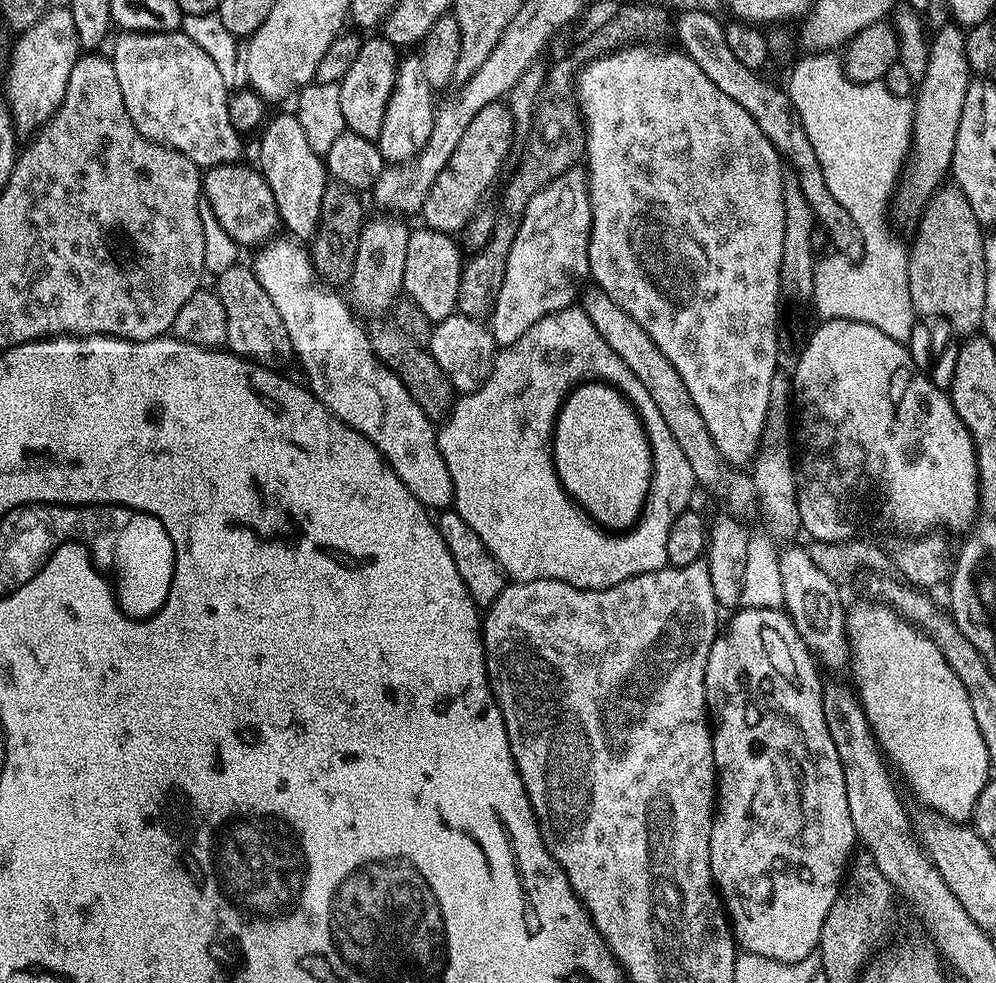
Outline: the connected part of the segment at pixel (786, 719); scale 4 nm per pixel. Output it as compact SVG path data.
M741 607L736 614L725 628L723 625L714 646L710 646L704 683L710 720L714 725L712 745L716 763L716 811L710 830L712 883L718 889L737 945L750 954L762 954L762 958L774 958L778 962L793 964L817 951L822 922L826 922L826 914L830 914L830 906L834 906L836 896L840 893L846 869L853 859L852 847L857 847L858 841L854 822L850 822L850 806L846 806L846 781L842 778L842 762L838 762L838 750L834 750L830 730L826 730L826 714L822 714L824 684L820 680L821 669L817 661L805 646L804 639L793 626L787 611L778 608Z

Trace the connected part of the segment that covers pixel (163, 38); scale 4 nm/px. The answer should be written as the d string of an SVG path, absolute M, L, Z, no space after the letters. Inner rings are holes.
M183 31L179 32L124 32L116 40L116 45L110 51L110 59L114 66L114 74L118 74L118 86L122 86L122 102L126 102L126 114L130 114L130 122L147 140L154 141L155 144L164 144L167 148L173 148L181 152L190 162L194 162L196 167L201 170L207 170L218 166L219 164L234 164L241 159L244 152L244 144L241 133L230 126L230 110L228 109L228 97L230 95L230 86L222 82L222 74L218 71L218 66L207 56L201 48L194 46L190 38L185 36Z

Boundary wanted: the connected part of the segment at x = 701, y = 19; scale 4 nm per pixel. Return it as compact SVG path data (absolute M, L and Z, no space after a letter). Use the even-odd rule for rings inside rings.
M686 11L679 13L676 19L674 32L676 28L676 36L679 40L677 43L681 51L684 51L692 61L697 63L702 74L710 79L710 82L721 90L722 94L733 98L734 102L737 102L754 118L755 124L766 134L767 140L775 146L791 171L798 176L800 188L811 206L819 227L824 228L828 234L835 247L833 249L850 261L860 260L864 253L864 243L861 235L858 234L858 228L854 225L850 214L839 205L834 194L830 193L826 186L817 155L810 144L797 110L794 109L793 103L788 98L787 91L766 82L759 77L759 73L742 65L742 62L731 53L726 41L725 25L719 21L720 18L717 15Z

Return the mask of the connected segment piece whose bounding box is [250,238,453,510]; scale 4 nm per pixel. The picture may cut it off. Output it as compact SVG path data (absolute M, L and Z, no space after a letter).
M273 238L263 245L255 253L256 261L251 261L250 267L256 273L258 282L262 284L262 290L270 294L270 302L274 302L278 314L282 314L282 322L286 322L286 334L290 334L295 359L298 364L300 360L305 374L308 375L307 387L340 421L366 437L384 455L394 474L402 478L406 490L410 490L410 494L414 494L414 498L418 498L418 502L422 502L425 508L451 509L452 483L442 454L436 445L437 429L433 421L429 420L426 413L407 393L403 382L373 354L369 333L366 328L364 332L363 326L356 321L357 313L350 307L349 301L345 297L344 301L336 293L339 291L317 283L316 268L312 265L309 249L295 239L280 239Z

